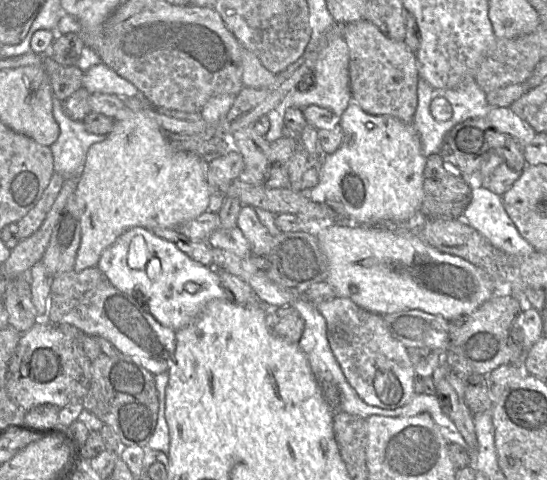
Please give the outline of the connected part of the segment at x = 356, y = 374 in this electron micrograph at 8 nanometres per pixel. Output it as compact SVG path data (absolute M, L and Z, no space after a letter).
M348 298L312 302L323 315L327 338L347 382L367 404L396 409L411 402L417 376L408 357L408 349L387 329L383 316L357 306Z

